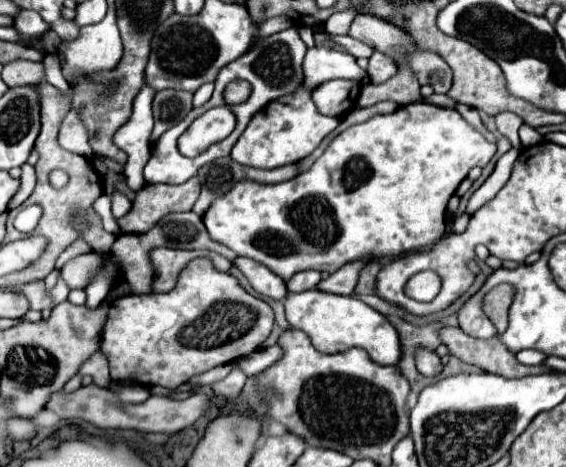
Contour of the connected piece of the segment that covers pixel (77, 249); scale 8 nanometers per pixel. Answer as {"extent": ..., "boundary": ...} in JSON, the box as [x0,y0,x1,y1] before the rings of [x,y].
{"extent":[57,244,91,268],"boundary":[[[71,244],[61,256],[59,256],[59,260],[57,260],[57,268],[63,268],[63,264],[67,262],[67,260],[71,260],[71,258],[75,258],[75,256],[79,256],[79,254],[85,254],[85,252],[91,252],[91,246],[89,244]]]}

